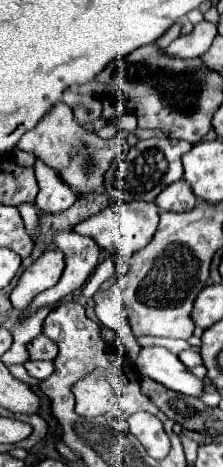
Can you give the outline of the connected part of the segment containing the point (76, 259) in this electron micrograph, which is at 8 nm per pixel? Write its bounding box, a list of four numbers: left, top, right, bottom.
[21,229,99,317]

